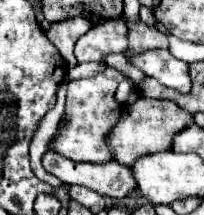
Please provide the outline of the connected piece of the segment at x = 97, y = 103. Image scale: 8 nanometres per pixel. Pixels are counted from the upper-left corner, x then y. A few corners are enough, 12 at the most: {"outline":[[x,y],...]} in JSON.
{"outline":[[106,67],[68,83],[68,127],[50,141],[84,163],[112,161],[108,133],[122,117]]}

